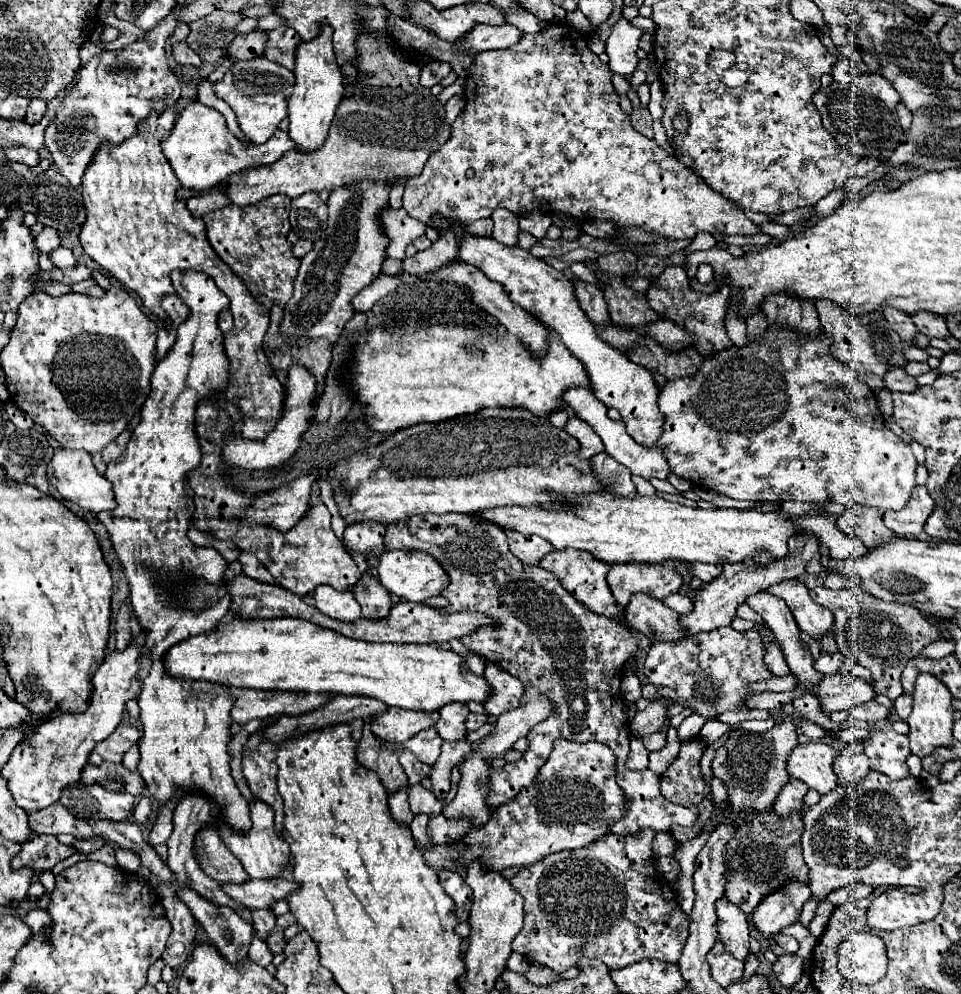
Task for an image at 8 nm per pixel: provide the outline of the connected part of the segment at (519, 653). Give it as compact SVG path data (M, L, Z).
M414 515L406 521L386 525L384 547L388 551L416 549L432 555L450 577L448 587L442 591L448 605L440 611L478 611L494 619L494 625L484 625L484 629L478 629L470 637L460 637L460 641L472 653L478 653L488 663L512 673L524 685L540 689L540 693L552 701L548 719L534 725L526 735L530 747L522 759L502 768L492 767L490 807L512 801L520 789L528 787L538 775L538 769L546 763L552 743L562 737L582 743L598 741L612 747L618 761L618 785L624 789L626 799L626 815L610 827L612 833L630 835L646 827L660 833L670 831L676 823L694 825L698 811L666 801L660 793L658 775L650 769L626 769L630 733L624 701L620 697L620 681L624 663L638 651L628 627L618 625L608 617L600 617L598 613L590 613L586 605L580 605L580 601L560 585L554 573L548 573L540 565L524 565L518 561L508 549L504 529L484 521L480 515Z

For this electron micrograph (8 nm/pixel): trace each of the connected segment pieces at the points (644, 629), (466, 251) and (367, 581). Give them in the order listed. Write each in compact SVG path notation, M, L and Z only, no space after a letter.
M636 593L626 609L626 621L630 629L662 641L680 641L684 637L678 617L680 615L674 609L666 607L654 597L644 597L644 593Z
M432 217L432 227L438 231L438 235L456 233L458 257L482 269L490 279L502 283L516 305L536 315L550 331L554 331L560 337L560 341L566 345L566 349L576 359L582 361L596 399L602 401L606 407L614 407L620 411L626 431L640 445L654 447L656 439L662 433L662 421L664 421L664 415L660 415L656 403L658 401L656 381L644 367L632 363L626 355L622 355L618 349L614 349L612 345L600 339L598 327L590 323L586 313L580 309L580 303L576 301L574 285L564 277L564 273L556 271L544 259L534 257L526 249L500 245L494 237L472 237L472 233L466 233L466 223L448 221L444 217Z
M366 557L368 561L368 571L362 573L360 581L354 585L354 595L362 607L362 617L368 619L382 619L388 615L392 601L390 593L380 587L380 581L372 575L372 569L378 565L376 557Z

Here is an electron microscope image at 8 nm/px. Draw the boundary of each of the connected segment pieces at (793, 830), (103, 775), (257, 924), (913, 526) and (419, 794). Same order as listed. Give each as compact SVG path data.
M770 811L758 815L740 817L740 827L734 839L728 843L728 883L724 895L728 901L738 905L744 913L754 911L754 907L774 889L780 889L788 879L796 877L808 881L808 867L802 859L800 835L802 835L802 813L790 815L786 819L776 817Z
M102 763L100 767L86 765L82 771L84 783L100 783L110 791L126 791L130 795L140 795L144 791L144 781L138 773L130 773L122 763Z
M254 909L252 911L252 923L254 923L254 929L258 931L258 935L262 939L266 939L270 929L276 925L276 915L270 909Z
M916 485L904 509L884 513L884 525L900 537L920 535L924 531L924 523L930 517L932 509L934 509L934 501L926 485Z
M412 785L410 787L410 799L408 801L410 801L410 809L412 809L414 815L424 813L424 815L430 817L430 815L440 813L442 807L444 807L444 803L440 799L436 799L434 793L424 789L422 785Z

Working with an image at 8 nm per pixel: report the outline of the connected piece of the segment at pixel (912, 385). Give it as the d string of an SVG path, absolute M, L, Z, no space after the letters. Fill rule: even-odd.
M892 367L886 371L884 375L884 385L890 389L890 391L912 391L918 387L916 379L910 377L904 367Z

